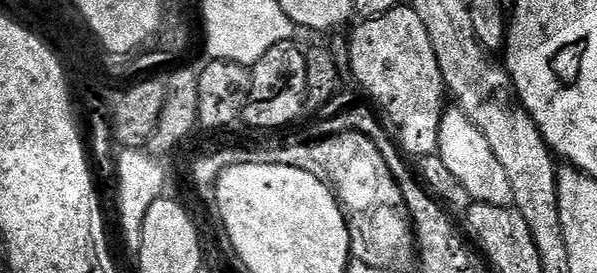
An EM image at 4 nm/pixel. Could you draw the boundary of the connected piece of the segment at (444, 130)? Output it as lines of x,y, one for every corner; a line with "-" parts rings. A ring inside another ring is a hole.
451,106
443,113
441,122
441,138
439,139
439,157
449,166
449,171
455,175
457,182
469,191
472,201
487,205
510,207
514,203
513,188
506,177
505,168
489,150
489,142
485,142
485,134
465,118
458,106

